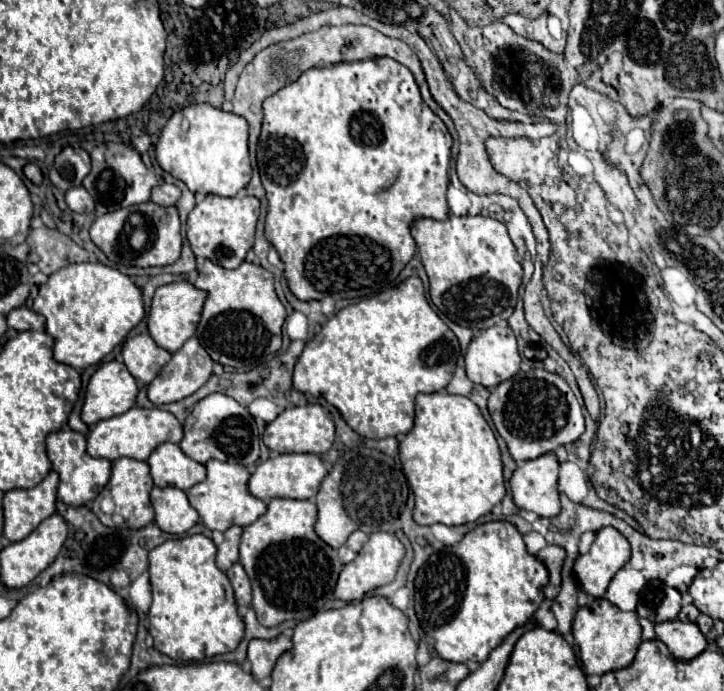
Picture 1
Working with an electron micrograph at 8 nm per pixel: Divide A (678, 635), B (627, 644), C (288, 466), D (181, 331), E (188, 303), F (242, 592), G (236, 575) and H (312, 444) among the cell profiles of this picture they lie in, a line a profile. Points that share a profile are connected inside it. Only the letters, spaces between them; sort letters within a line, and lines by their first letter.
A
B
C
D E
F G
H

